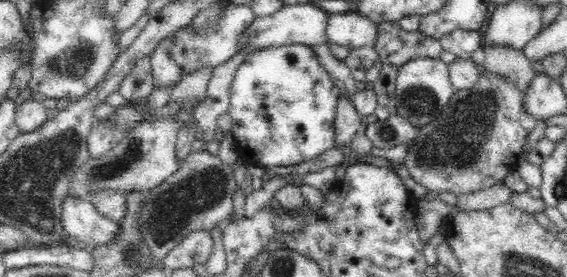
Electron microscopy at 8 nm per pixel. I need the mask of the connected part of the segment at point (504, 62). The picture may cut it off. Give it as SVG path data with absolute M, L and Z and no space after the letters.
M488 43L482 46L485 52L485 63L483 66L490 73L504 76L516 83L525 94L535 73L524 53L506 43Z

